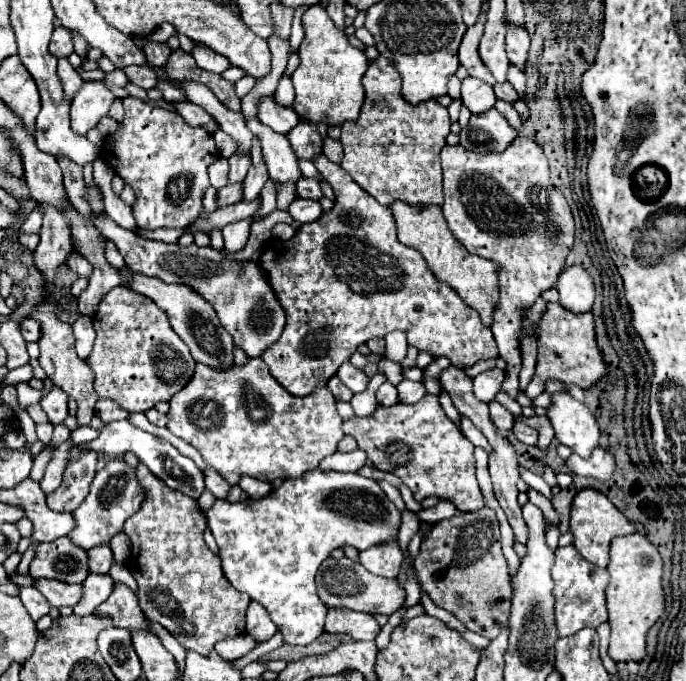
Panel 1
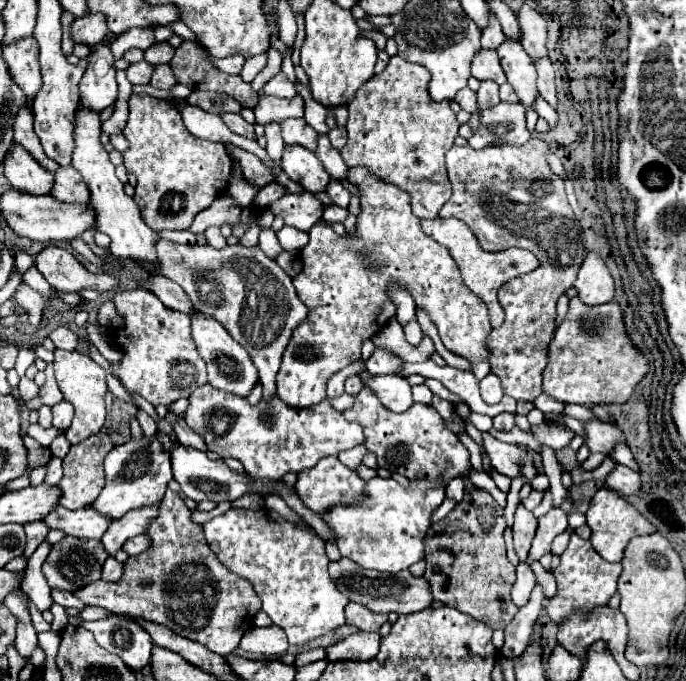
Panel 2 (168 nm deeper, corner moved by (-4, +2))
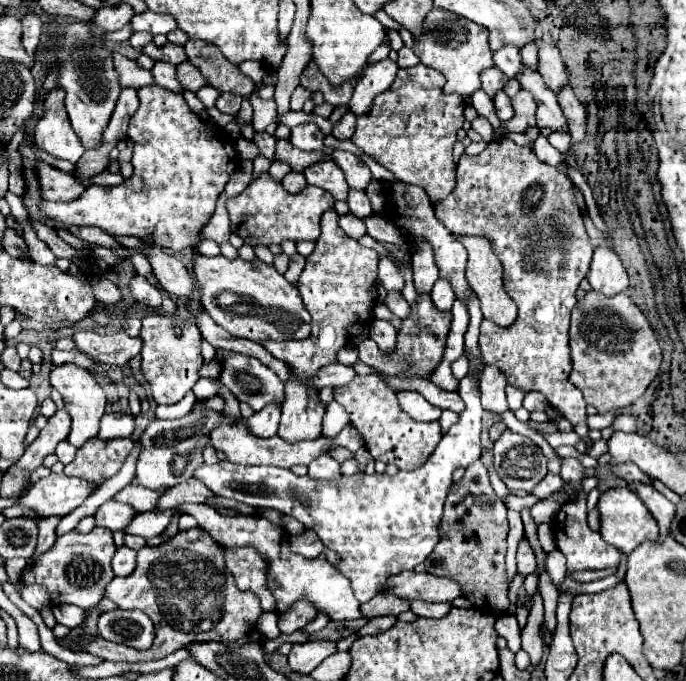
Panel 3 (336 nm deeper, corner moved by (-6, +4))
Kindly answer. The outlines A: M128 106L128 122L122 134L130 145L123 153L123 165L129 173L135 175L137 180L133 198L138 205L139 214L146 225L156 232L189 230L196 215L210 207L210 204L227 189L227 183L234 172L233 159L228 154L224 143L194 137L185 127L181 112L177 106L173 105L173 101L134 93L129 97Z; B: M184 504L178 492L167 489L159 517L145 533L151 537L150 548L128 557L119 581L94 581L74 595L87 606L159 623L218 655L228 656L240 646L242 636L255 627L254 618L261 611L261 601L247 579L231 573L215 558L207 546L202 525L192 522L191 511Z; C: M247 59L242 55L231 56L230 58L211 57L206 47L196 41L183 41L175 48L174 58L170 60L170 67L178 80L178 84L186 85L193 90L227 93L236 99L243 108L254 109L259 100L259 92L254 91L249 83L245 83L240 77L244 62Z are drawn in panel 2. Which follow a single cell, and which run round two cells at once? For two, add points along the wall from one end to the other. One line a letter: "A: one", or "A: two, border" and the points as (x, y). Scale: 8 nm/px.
A: one
B: one
C: two, border (209, 55), (209, 60), (223, 72), (238, 76)

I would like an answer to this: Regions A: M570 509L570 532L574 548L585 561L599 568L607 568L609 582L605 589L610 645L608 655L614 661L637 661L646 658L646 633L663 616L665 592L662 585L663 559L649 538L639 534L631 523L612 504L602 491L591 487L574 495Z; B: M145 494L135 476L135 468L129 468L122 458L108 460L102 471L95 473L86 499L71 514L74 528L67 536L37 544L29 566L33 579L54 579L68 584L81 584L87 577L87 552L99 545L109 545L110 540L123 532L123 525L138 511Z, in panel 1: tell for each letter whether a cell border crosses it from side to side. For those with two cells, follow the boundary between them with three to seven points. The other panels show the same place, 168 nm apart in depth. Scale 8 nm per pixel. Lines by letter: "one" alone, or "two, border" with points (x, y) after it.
A: two, border (637, 532), (614, 536), (609, 541), (607, 567)
B: two, border (67, 536), (72, 543), (86, 552)

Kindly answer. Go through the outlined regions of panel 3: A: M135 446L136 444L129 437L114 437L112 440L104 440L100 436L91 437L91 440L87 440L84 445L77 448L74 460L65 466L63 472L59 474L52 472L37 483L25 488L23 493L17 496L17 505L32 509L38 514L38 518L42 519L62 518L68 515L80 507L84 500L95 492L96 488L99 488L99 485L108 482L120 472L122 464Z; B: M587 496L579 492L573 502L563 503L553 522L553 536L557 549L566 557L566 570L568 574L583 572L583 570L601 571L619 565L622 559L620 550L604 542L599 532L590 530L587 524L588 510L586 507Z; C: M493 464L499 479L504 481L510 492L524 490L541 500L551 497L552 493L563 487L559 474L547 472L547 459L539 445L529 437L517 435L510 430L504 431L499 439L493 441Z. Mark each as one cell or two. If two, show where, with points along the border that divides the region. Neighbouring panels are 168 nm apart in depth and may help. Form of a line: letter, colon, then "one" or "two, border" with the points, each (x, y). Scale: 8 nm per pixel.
A: two, border (62, 472), (70, 476), (77, 476), (81, 480), (92, 482), (97, 487)
B: one
C: two, border (547, 472), (531, 490), (531, 493)

